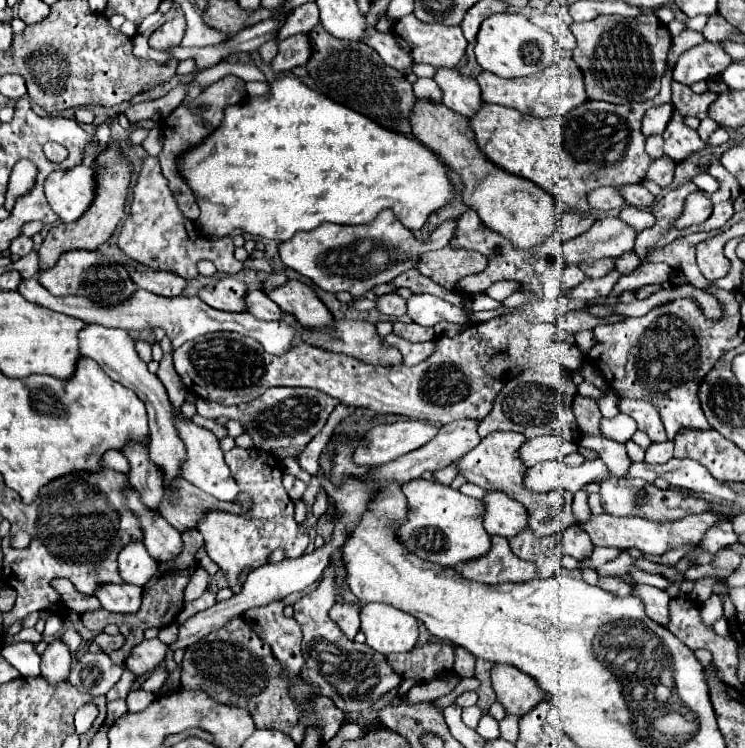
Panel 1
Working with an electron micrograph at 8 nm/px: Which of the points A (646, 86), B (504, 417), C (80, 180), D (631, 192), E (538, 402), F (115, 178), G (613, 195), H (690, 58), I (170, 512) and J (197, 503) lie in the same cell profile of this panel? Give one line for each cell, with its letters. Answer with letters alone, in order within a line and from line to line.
A
B E
C
D
F
G
H
I J

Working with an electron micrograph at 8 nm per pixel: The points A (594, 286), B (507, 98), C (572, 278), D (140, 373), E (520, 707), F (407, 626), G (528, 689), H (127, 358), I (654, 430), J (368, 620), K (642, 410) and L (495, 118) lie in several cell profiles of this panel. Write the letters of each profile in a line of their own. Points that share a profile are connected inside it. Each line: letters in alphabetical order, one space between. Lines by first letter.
A
B
C
D H
E G
F J
I K
L

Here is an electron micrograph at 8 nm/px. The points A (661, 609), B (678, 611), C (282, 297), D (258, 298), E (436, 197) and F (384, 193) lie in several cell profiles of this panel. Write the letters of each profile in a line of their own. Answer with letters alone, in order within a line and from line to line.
A
B
C
D
E F

